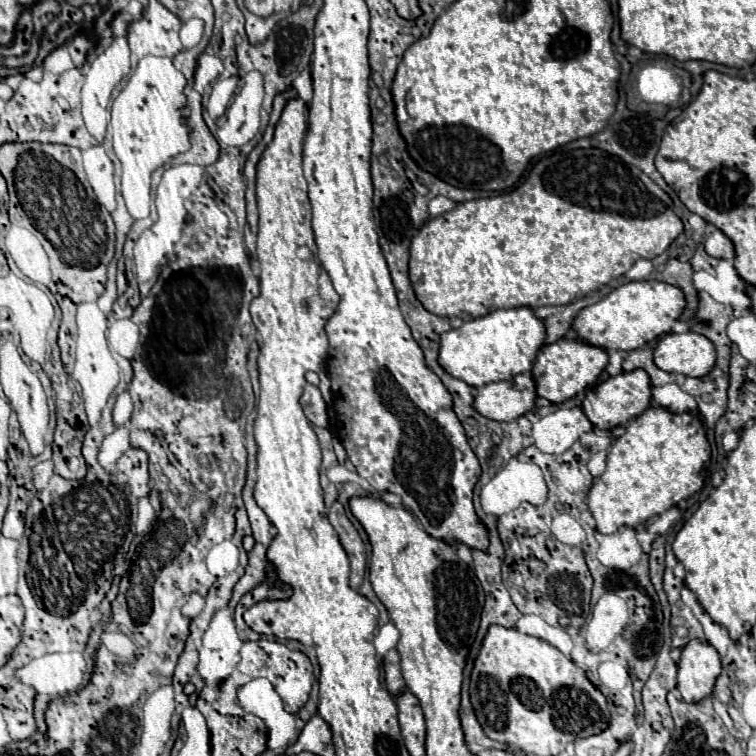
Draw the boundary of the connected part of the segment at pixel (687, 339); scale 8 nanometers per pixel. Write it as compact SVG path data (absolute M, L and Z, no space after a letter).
M693 331L683 335L671 333L657 343L653 361L667 373L703 377L715 365L715 347L707 337Z

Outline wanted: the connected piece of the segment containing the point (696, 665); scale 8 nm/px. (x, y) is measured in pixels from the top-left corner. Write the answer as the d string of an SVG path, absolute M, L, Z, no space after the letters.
M691 639L681 653L677 689L687 703L701 701L707 697L721 675L721 659L717 649L701 639Z

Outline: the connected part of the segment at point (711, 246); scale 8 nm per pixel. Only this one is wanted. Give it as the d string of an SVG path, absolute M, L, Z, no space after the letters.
M717 229L709 235L705 235L703 239L703 249L707 255L717 257L717 259L733 259L735 257L735 249L733 243Z

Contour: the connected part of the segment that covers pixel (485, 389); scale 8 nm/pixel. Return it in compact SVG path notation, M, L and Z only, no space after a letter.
M517 375L509 381L483 385L475 391L473 409L493 421L513 421L535 403L535 381L531 375Z

